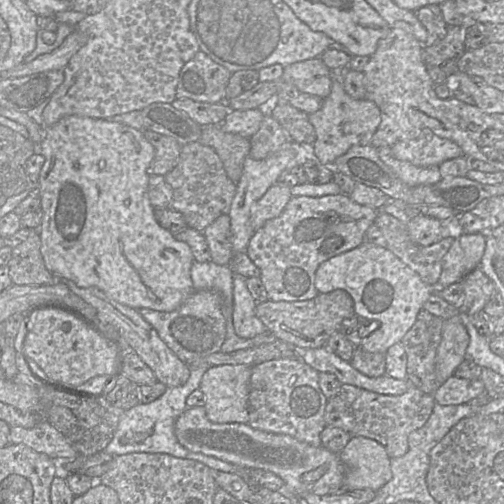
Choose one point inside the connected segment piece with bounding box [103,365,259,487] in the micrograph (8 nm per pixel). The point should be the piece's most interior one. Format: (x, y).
(157, 418)

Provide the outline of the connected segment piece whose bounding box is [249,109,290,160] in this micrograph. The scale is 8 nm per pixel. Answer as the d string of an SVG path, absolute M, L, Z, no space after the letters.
M269 109L264 115L258 131L250 137L249 156L255 160L267 158L281 149L290 140L283 127L271 116Z

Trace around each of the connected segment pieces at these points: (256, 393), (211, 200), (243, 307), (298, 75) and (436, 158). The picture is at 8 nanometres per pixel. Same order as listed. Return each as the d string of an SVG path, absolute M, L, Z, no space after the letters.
M299 358L265 361L251 368L248 425L273 434L289 435L300 442L320 447L324 412L328 399L322 393L319 372Z
M198 141L182 146L177 165L164 177L172 189L171 208L184 215L188 227L202 232L218 217L229 214L236 184L227 176L213 148Z
M233 274L233 326L239 337L253 338L268 331L255 314L257 302L247 289L246 279L240 274Z
M312 58L285 66L281 80L324 99L331 91L332 71L321 58Z
M433 133L396 142L391 146L394 158L417 167L439 166L442 162L460 157L463 151L455 142Z

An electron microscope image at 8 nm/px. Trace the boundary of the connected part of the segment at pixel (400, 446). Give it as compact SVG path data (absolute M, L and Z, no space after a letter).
M412 383L404 394L384 395L354 385L341 384L338 395L347 403L354 414L355 426L350 435L370 438L381 444L389 458L403 456L408 450L409 434L421 428L428 420L434 398L416 388Z

